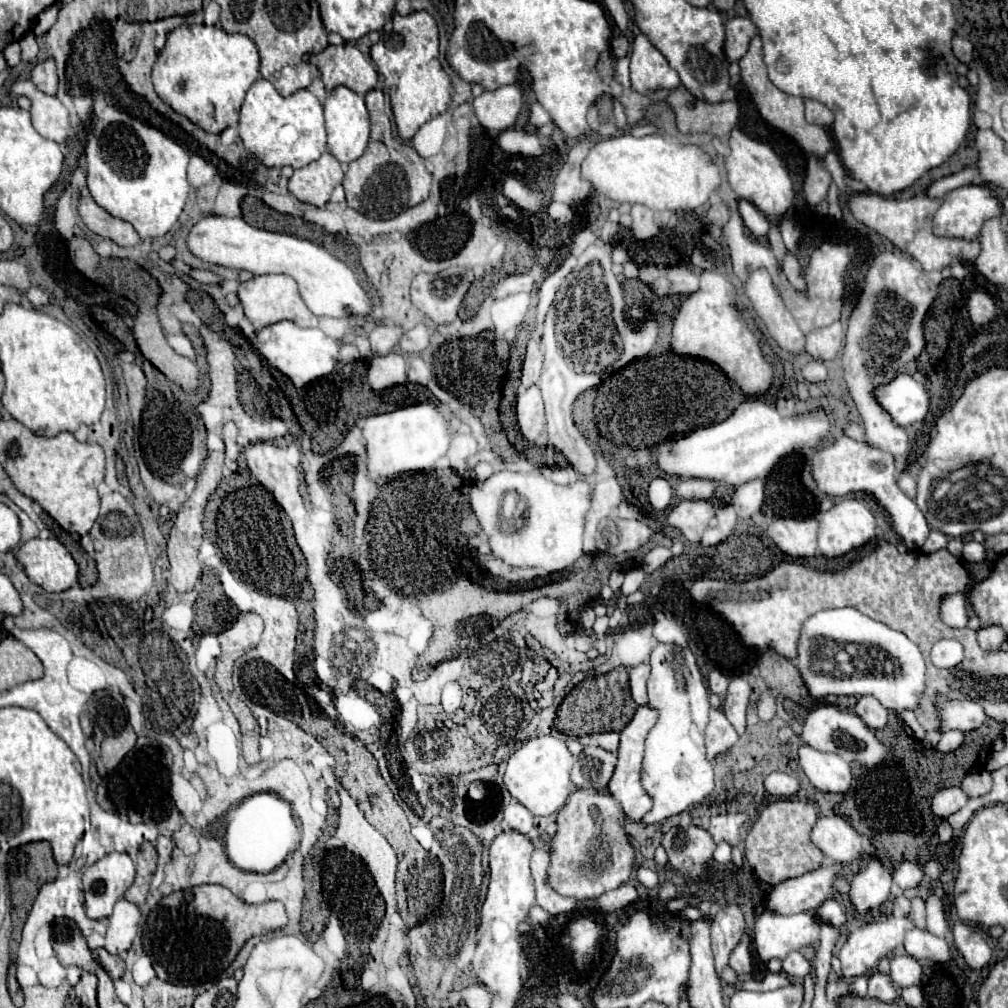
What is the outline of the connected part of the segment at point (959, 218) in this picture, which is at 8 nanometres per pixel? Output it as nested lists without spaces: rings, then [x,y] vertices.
[[[969,183],[969,185],[949,191],[943,197],[943,201],[933,217],[933,233],[937,237],[953,237],[953,239],[969,239],[969,241],[979,239],[981,223],[985,223],[985,219],[993,219],[993,215],[1001,215],[1001,201],[993,199],[993,195],[989,195],[989,187],[991,185]]]

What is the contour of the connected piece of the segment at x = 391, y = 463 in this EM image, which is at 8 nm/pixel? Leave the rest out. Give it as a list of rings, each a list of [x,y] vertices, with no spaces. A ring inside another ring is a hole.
[[[419,403],[393,413],[367,417],[363,421],[363,435],[367,441],[367,473],[375,483],[409,471],[431,471],[433,455],[443,455],[451,439],[447,421],[433,403]]]

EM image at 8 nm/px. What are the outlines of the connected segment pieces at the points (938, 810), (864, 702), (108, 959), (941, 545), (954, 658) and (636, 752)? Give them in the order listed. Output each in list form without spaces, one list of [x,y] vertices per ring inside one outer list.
[[[949,787],[949,789],[941,789],[935,793],[933,797],[933,813],[941,819],[949,817],[951,813],[959,811],[965,803],[967,803],[967,795],[961,791],[961,787]]]
[[[861,697],[855,705],[855,713],[871,729],[883,729],[887,725],[887,717],[889,717],[889,711],[885,707],[881,707],[881,703],[875,697]]]
[[[95,949],[93,951],[93,959],[109,973],[111,979],[119,979],[123,977],[123,971],[125,971],[125,963],[123,961],[117,961],[115,955],[107,953],[105,949]]]
[[[931,529],[931,533],[929,533],[925,545],[921,547],[921,551],[923,551],[923,553],[933,553],[933,551],[945,549],[947,543],[949,543],[949,537],[947,537],[947,535],[943,535],[943,533],[937,531],[937,529]]]
[[[943,639],[937,645],[943,647],[943,649],[937,651],[937,659],[939,661],[935,661],[935,663],[941,663],[939,667],[953,667],[955,663],[959,663],[963,659],[963,651],[961,651],[961,645],[957,641]]]
[[[639,707],[633,721],[621,731],[621,745],[619,745],[619,761],[617,767],[613,771],[613,777],[607,785],[607,791],[613,795],[613,799],[617,799],[621,803],[623,813],[631,819],[631,821],[641,821],[643,815],[651,809],[651,797],[643,791],[641,783],[639,783],[639,771],[641,771],[641,759],[643,759],[643,749],[645,749],[645,737],[649,733],[649,729],[655,725],[657,721],[657,711],[645,707]]]

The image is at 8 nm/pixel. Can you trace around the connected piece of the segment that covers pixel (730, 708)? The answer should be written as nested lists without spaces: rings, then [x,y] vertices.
[[[735,677],[729,683],[727,697],[723,703],[723,713],[739,735],[745,733],[745,711],[747,711],[749,695],[751,695],[751,687],[747,683],[747,677]]]

